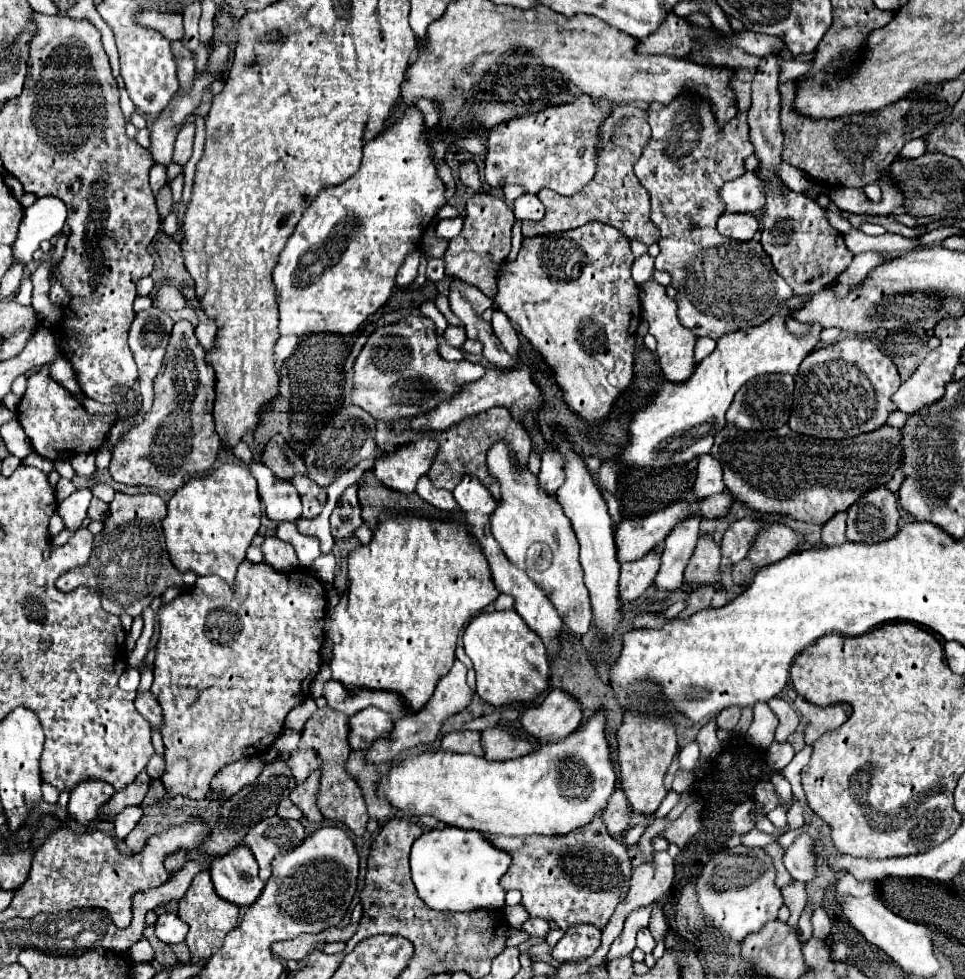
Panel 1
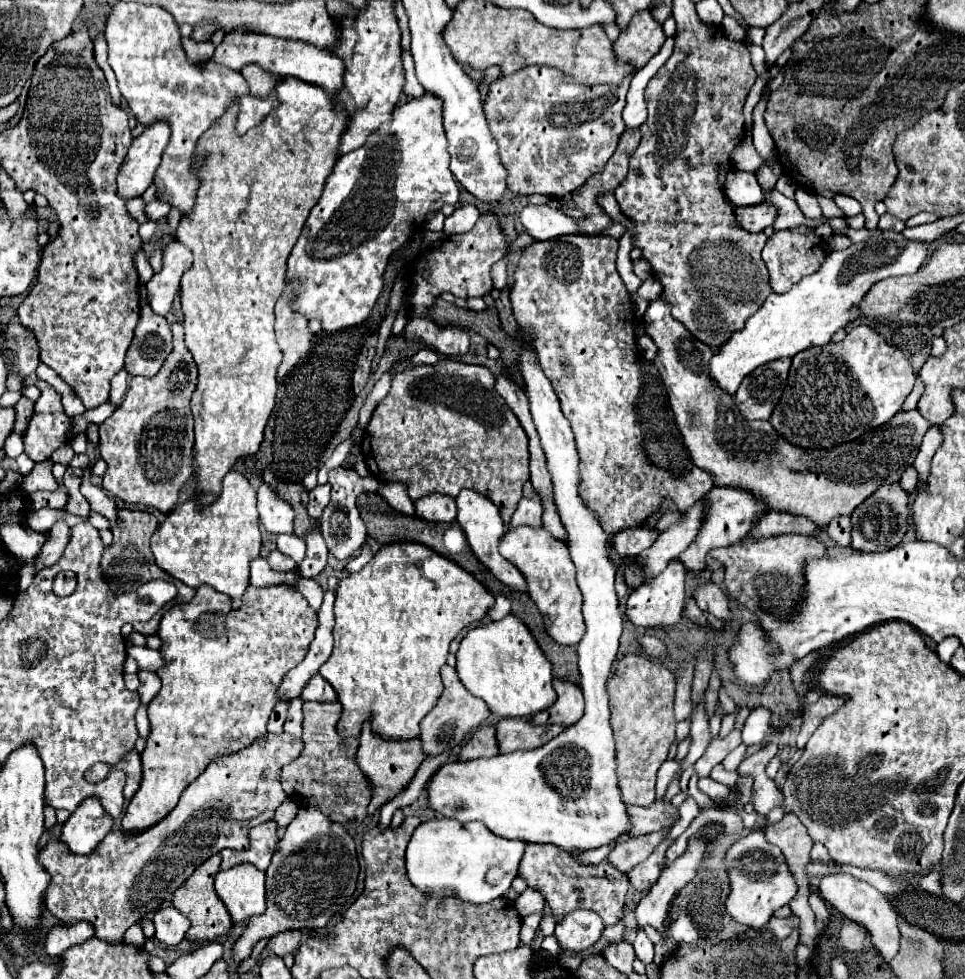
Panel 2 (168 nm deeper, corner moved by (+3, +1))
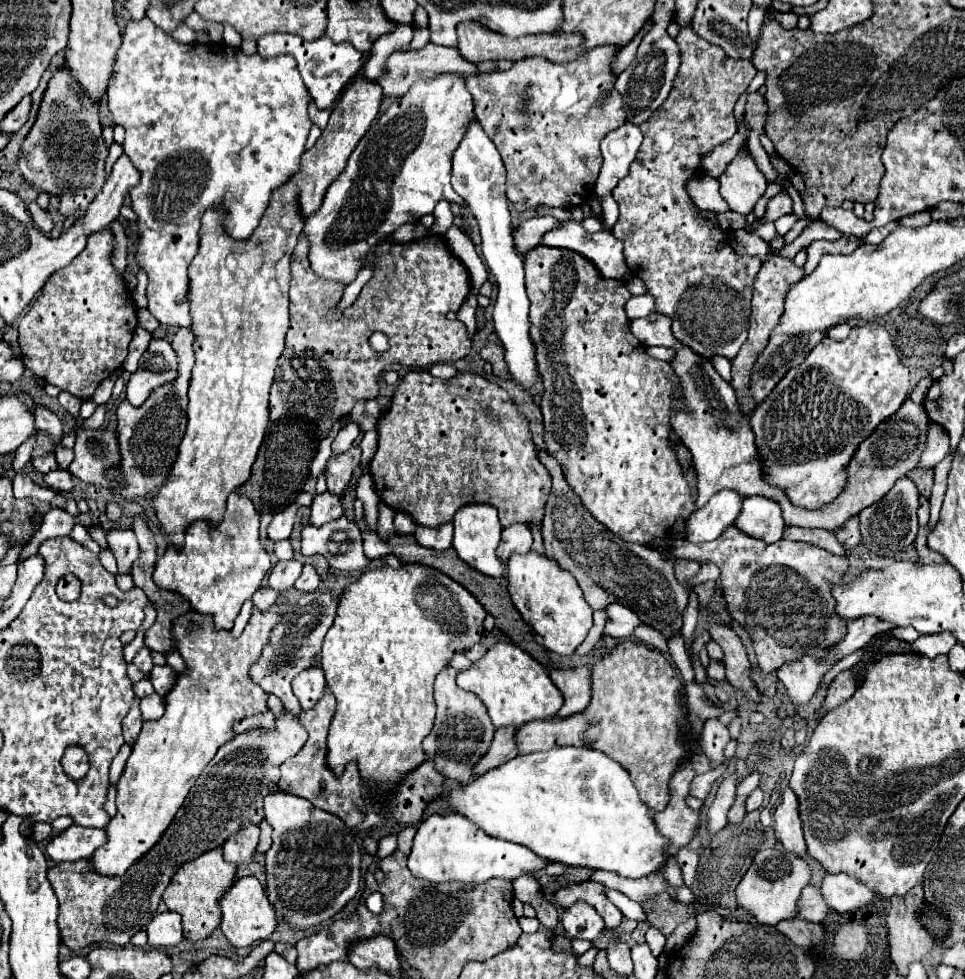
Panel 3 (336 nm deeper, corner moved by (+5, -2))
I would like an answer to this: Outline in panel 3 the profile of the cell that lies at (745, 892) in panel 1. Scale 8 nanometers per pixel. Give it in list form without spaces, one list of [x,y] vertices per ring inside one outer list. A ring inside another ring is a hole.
[[[765,849],[759,851],[743,875],[741,883],[737,885],[737,901],[743,909],[747,909],[759,923],[763,925],[777,925],[783,919],[791,919],[799,911],[799,895],[803,887],[811,881],[811,865],[807,859],[777,851]]]

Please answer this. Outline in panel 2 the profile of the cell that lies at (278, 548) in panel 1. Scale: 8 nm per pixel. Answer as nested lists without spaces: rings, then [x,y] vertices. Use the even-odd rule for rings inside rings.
[[[279,550],[269,552],[267,562],[269,562],[269,566],[271,566],[273,570],[279,570],[279,572],[287,572],[287,570],[291,570],[291,568],[297,566],[291,558],[287,558],[285,554],[279,554]]]

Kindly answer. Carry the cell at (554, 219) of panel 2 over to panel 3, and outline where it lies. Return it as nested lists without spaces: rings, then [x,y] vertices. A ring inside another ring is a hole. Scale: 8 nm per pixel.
[[[569,221],[569,223],[561,223],[559,229],[549,231],[543,237],[543,245],[581,253],[583,257],[587,257],[587,261],[593,261],[593,265],[597,265],[597,271],[601,273],[601,277],[615,279],[621,283],[627,281],[627,275],[625,275],[627,265],[621,251],[623,245],[611,233],[599,231],[589,235],[581,227],[581,223]]]

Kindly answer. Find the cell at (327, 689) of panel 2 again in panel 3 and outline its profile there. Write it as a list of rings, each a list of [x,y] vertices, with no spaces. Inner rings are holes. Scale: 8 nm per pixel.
[[[321,667],[307,669],[293,679],[293,693],[297,695],[303,711],[311,709],[321,699],[323,687],[325,687],[325,675]]]

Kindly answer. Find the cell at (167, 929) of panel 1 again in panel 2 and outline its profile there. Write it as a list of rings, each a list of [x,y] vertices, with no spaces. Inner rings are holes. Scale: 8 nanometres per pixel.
[[[161,908],[153,916],[155,938],[167,946],[175,946],[185,938],[189,920],[175,908]]]

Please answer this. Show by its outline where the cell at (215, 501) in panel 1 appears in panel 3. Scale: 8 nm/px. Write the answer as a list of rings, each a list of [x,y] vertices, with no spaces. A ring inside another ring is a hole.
[[[231,493],[227,497],[225,519],[217,527],[205,521],[189,525],[183,549],[175,551],[167,547],[155,565],[153,581],[157,587],[185,597],[193,611],[211,615],[219,629],[231,629],[243,603],[261,589],[261,581],[269,569],[271,559],[259,543],[259,513],[245,495]]]

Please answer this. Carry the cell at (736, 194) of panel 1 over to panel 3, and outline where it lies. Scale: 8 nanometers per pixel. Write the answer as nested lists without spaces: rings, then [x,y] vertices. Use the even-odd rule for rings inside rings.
[[[739,151],[717,181],[721,197],[727,201],[729,209],[741,215],[751,213],[753,205],[769,185],[749,151]]]

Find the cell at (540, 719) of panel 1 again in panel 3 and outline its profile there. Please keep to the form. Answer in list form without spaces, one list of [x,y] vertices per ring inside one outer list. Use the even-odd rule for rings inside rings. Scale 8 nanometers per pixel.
[[[581,665],[573,669],[551,669],[551,681],[565,697],[565,705],[559,709],[555,717],[569,717],[573,713],[583,711],[591,699],[591,669]]]

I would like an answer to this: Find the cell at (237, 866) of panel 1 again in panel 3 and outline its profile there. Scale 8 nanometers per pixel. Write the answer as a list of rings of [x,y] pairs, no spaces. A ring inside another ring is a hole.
[[[241,877],[235,881],[235,885],[223,895],[221,899],[221,911],[223,911],[223,919],[221,919],[221,931],[227,937],[227,941],[233,947],[249,947],[255,941],[267,939],[271,937],[271,933],[277,927],[277,917],[275,917],[275,909],[271,907],[261,883],[257,881],[257,877]]]

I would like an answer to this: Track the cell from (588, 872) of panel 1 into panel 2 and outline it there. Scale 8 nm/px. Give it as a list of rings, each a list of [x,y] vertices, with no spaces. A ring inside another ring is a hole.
[[[529,842],[519,864],[519,878],[523,878],[531,890],[543,894],[545,904],[555,918],[563,918],[573,910],[593,910],[607,926],[611,926],[623,916],[623,900],[629,890],[629,878],[607,860],[599,864],[579,864],[573,852]]]

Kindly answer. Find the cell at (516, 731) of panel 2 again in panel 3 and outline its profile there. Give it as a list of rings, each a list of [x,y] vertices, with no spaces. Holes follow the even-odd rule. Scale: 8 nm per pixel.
[[[619,641],[609,655],[593,665],[593,697],[587,709],[565,719],[523,725],[515,735],[517,747],[521,753],[549,751],[563,745],[585,745],[603,751],[629,771],[643,803],[651,811],[663,811],[669,803],[671,777],[695,753],[687,713],[679,709],[681,685],[677,669],[659,651],[643,643]]]

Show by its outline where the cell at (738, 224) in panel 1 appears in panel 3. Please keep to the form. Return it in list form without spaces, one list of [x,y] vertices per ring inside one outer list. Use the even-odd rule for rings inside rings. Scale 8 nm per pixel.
[[[781,191],[781,193],[777,193],[777,195],[769,201],[763,221],[765,221],[765,223],[773,223],[775,219],[779,219],[779,217],[783,217],[783,215],[789,215],[789,213],[793,213],[793,201],[791,201],[791,197],[789,197],[787,191]]]

